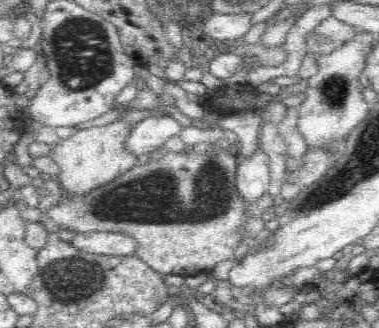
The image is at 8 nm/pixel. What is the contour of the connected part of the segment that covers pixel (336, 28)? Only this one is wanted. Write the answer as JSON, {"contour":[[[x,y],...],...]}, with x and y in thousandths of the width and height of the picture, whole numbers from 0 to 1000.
{"contour":[[[871,52],[836,79],[831,98],[839,107],[839,122],[828,116],[813,128],[810,155],[831,162],[836,171],[871,168],[939,104],[923,79]]]}

